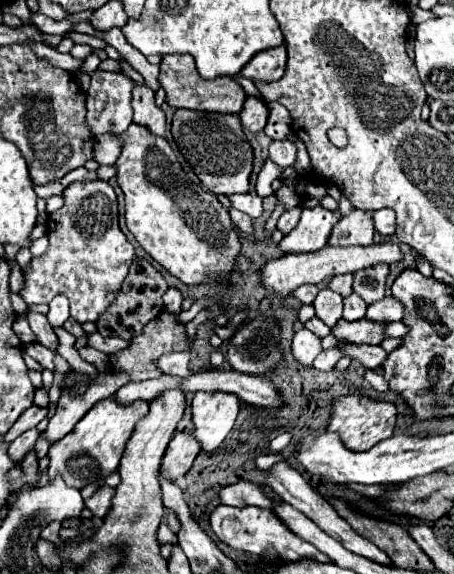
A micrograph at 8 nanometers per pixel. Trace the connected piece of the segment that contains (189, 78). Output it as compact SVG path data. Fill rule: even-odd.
M165 55L161 61L159 71L159 83L163 85L167 93L167 103L175 109L195 109L195 111L209 111L209 113L239 113L245 103L245 91L233 77L223 77L215 81L203 79L197 69L191 55Z

